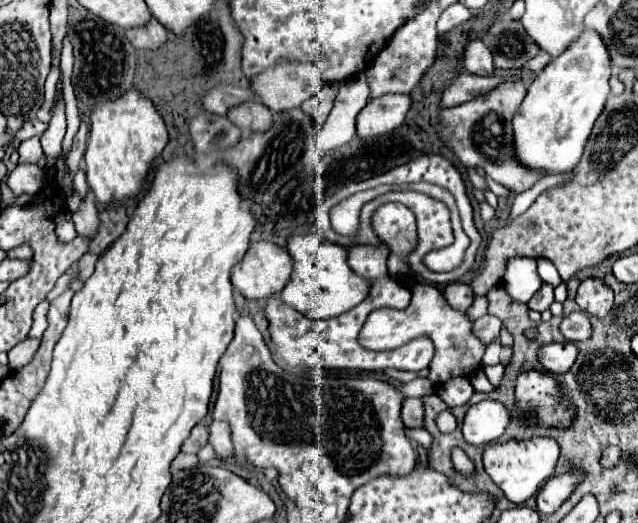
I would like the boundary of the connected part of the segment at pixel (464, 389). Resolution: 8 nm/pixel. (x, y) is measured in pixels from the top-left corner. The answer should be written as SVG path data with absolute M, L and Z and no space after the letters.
M453 378L453 380L447 380L445 384L441 384L437 388L437 396L449 406L459 406L459 404L465 404L473 394L473 386L467 378Z

